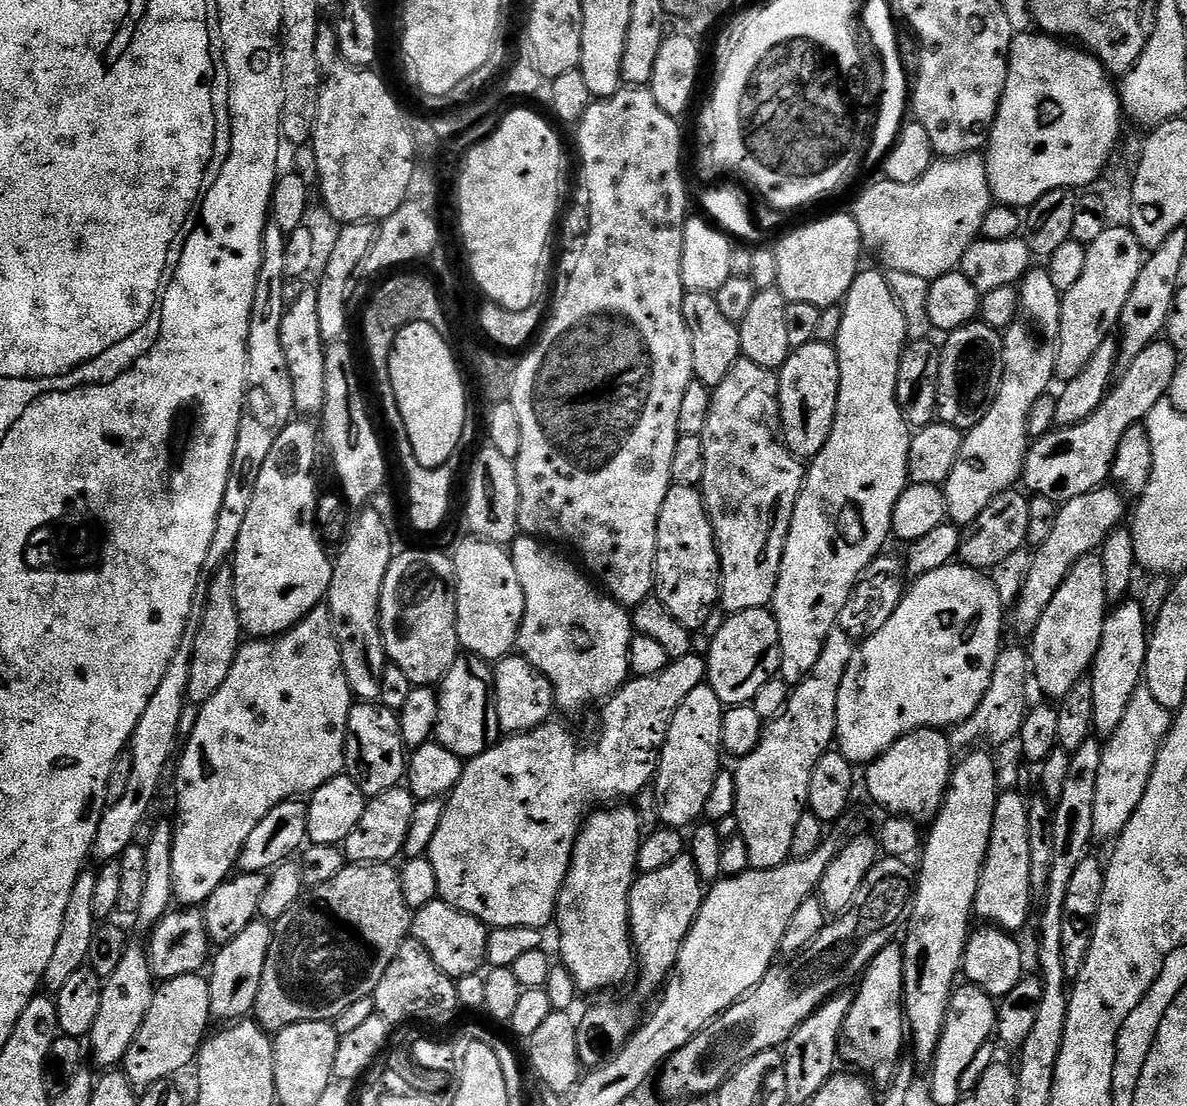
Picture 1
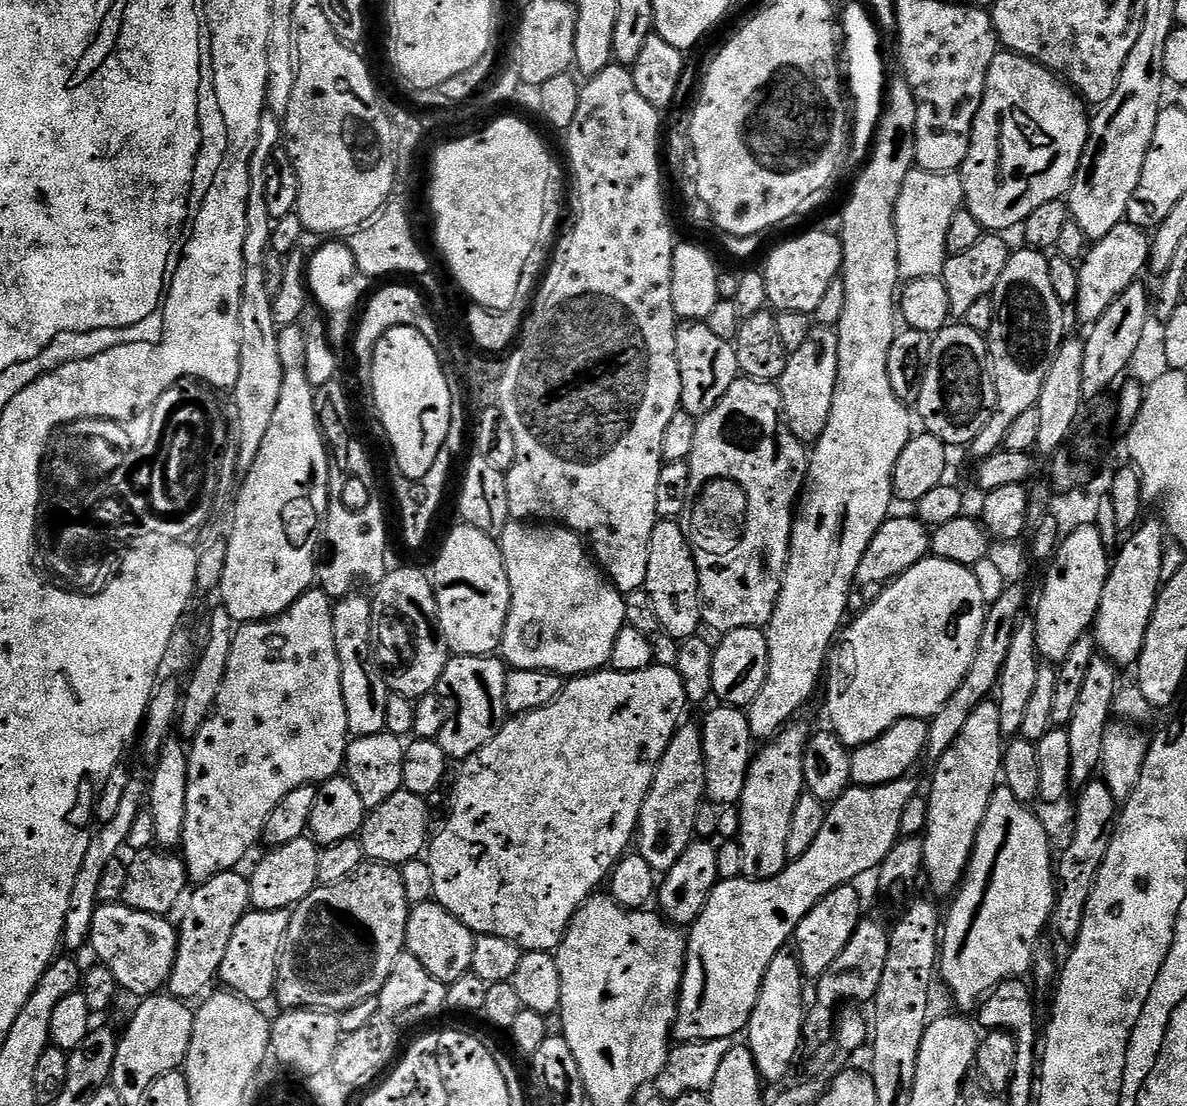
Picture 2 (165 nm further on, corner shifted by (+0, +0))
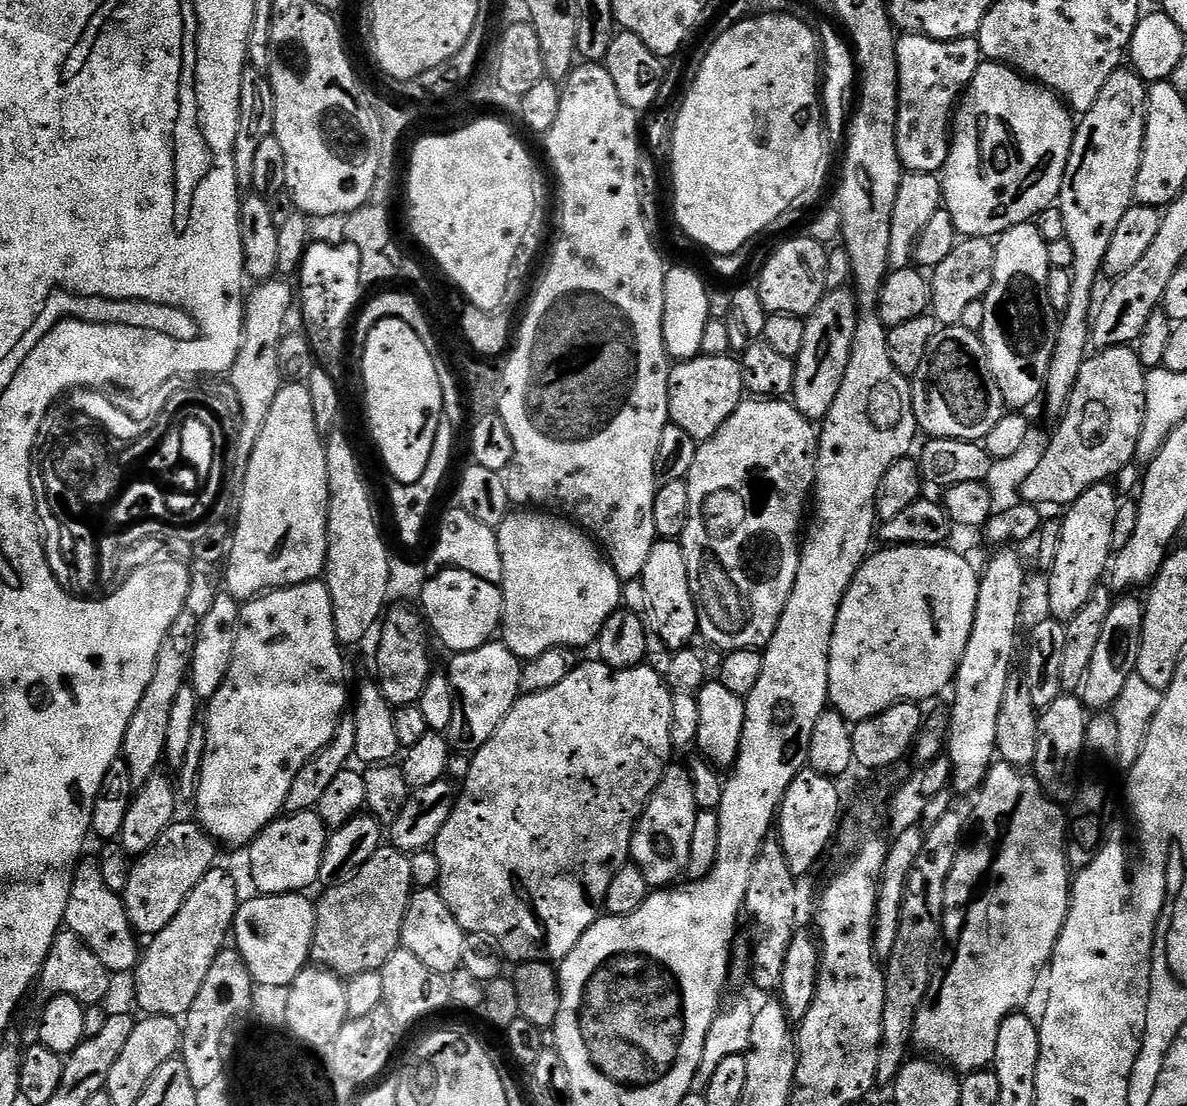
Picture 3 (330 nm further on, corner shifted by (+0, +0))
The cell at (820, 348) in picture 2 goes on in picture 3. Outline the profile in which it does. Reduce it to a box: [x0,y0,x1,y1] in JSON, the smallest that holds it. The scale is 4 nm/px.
[791,288,860,421]

